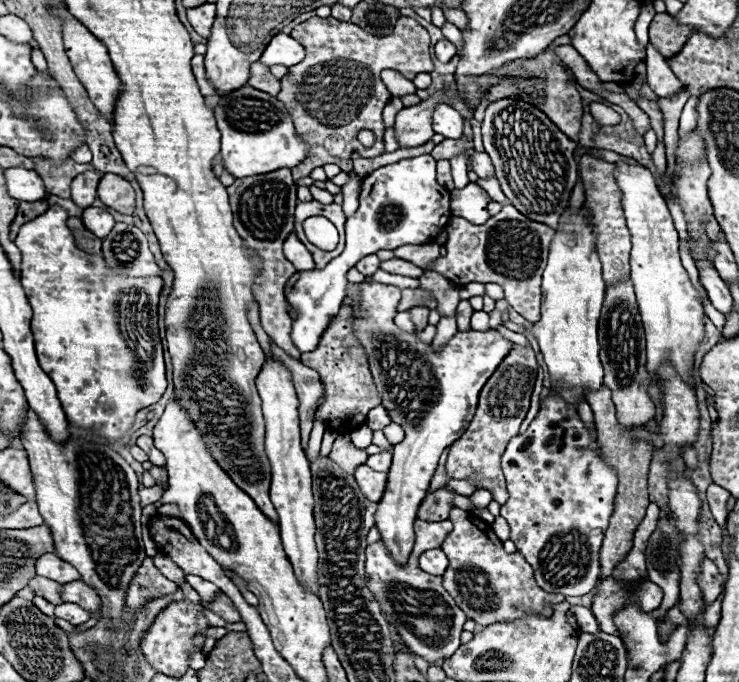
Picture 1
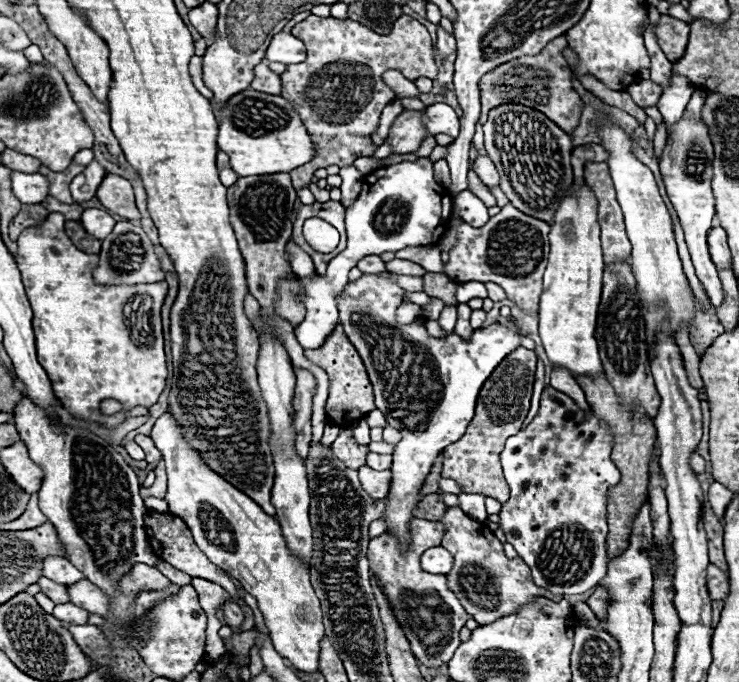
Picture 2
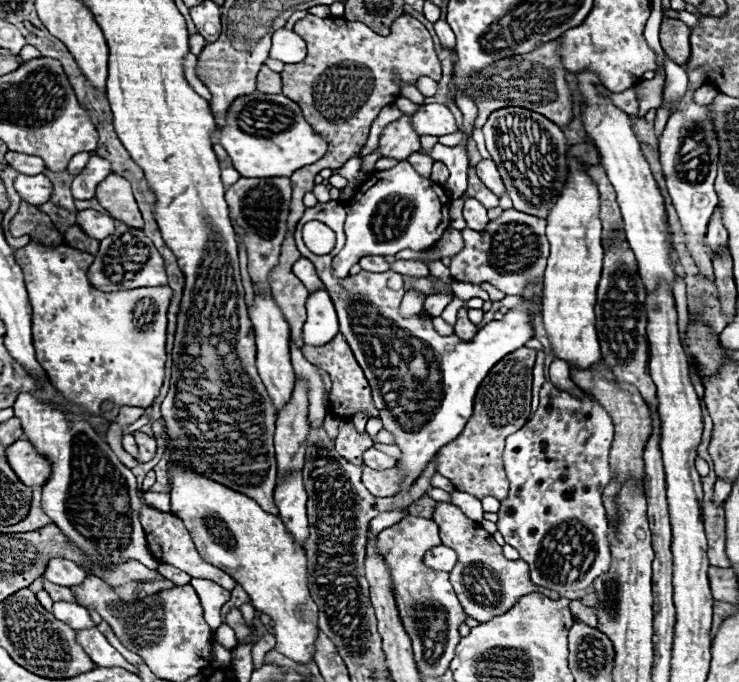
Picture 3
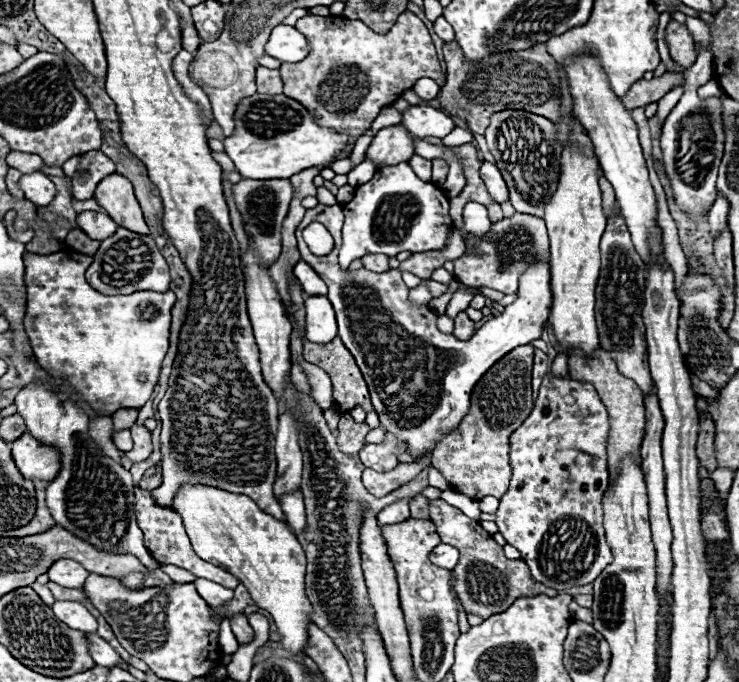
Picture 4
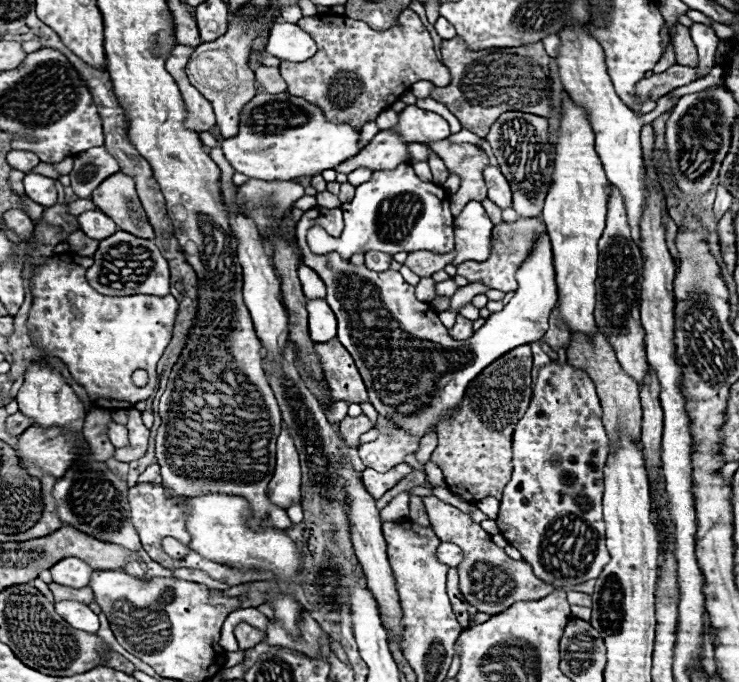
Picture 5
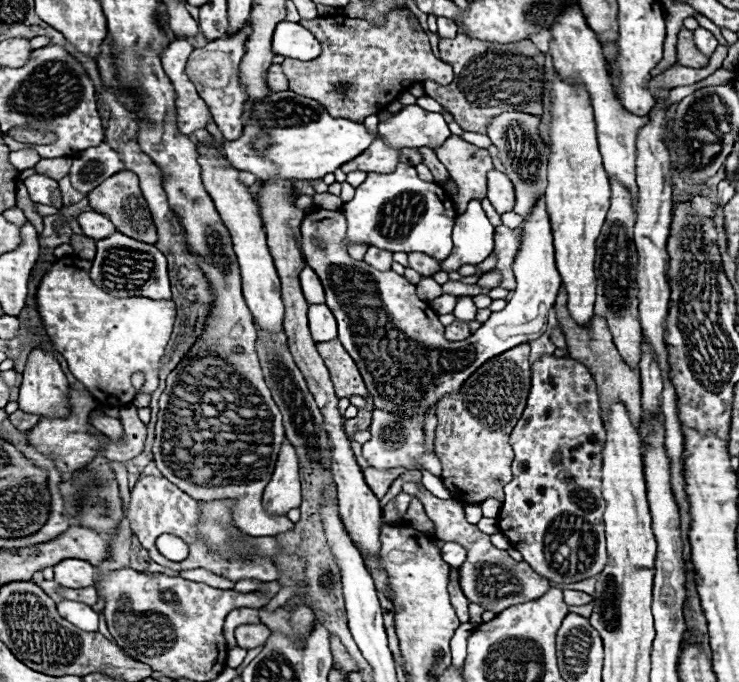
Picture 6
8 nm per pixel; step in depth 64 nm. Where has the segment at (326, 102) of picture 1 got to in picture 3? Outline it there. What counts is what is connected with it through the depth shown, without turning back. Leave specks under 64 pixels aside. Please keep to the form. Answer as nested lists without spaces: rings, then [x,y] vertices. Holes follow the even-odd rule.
[[[308,14],[306,18],[294,24],[294,32],[304,38],[308,44],[308,56],[298,64],[284,66],[282,74],[282,94],[294,102],[298,102],[304,118],[310,122],[316,134],[328,140],[328,150],[324,158],[318,162],[296,170],[292,180],[292,206],[288,216],[288,236],[282,244],[280,264],[270,274],[272,298],[278,304],[282,316],[290,324],[292,338],[298,346],[302,346],[302,322],[306,320],[306,298],[308,290],[304,284],[292,274],[292,264],[300,258],[300,252],[294,244],[294,226],[300,220],[306,206],[302,204],[302,196],[314,188],[314,176],[322,168],[340,168],[350,158],[358,156],[368,140],[368,132],[378,112],[392,104],[400,88],[392,82],[396,74],[402,82],[414,84],[420,76],[428,76],[432,80],[440,80],[440,60],[434,52],[434,42],[428,30],[412,16],[402,14],[390,28],[388,36],[380,36],[372,32],[362,22],[350,22],[344,18],[318,18]]]

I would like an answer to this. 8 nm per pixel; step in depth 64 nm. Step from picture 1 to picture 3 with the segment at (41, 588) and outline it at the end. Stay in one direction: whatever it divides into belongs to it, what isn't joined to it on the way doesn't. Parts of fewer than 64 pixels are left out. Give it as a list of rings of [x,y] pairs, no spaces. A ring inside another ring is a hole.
[[[44,578],[44,590],[52,596],[52,600],[54,600],[54,602],[58,602],[58,600],[62,600],[62,602],[72,602],[72,600],[74,600],[74,596],[72,596],[70,588],[64,588],[64,586],[52,584],[52,582],[48,582],[46,578]]]

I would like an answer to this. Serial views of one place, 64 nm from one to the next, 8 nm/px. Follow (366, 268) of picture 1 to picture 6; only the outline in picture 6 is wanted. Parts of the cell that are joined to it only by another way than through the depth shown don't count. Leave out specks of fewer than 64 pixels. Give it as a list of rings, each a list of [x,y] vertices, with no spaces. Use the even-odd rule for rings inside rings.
[[[370,246],[368,252],[366,252],[366,256],[364,256],[364,262],[370,264],[370,266],[374,266],[376,270],[384,272],[384,270],[390,270],[390,266],[392,266],[394,260],[392,260],[392,252]]]

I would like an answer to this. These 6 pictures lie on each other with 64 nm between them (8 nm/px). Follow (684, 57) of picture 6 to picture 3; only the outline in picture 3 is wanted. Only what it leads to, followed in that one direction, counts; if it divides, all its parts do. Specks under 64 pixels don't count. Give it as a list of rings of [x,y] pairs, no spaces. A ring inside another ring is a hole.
[[[664,18],[660,26],[660,42],[666,56],[676,64],[686,64],[690,54],[690,28],[674,18]]]

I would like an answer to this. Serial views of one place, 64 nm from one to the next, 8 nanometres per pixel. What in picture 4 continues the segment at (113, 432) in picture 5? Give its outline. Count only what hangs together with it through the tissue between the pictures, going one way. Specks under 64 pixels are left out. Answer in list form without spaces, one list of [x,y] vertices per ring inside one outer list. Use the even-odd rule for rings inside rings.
[[[120,430],[120,432],[116,432],[116,436],[114,436],[114,444],[116,444],[118,450],[122,450],[122,452],[132,450],[134,442],[132,442],[132,436],[130,436],[130,430]]]

